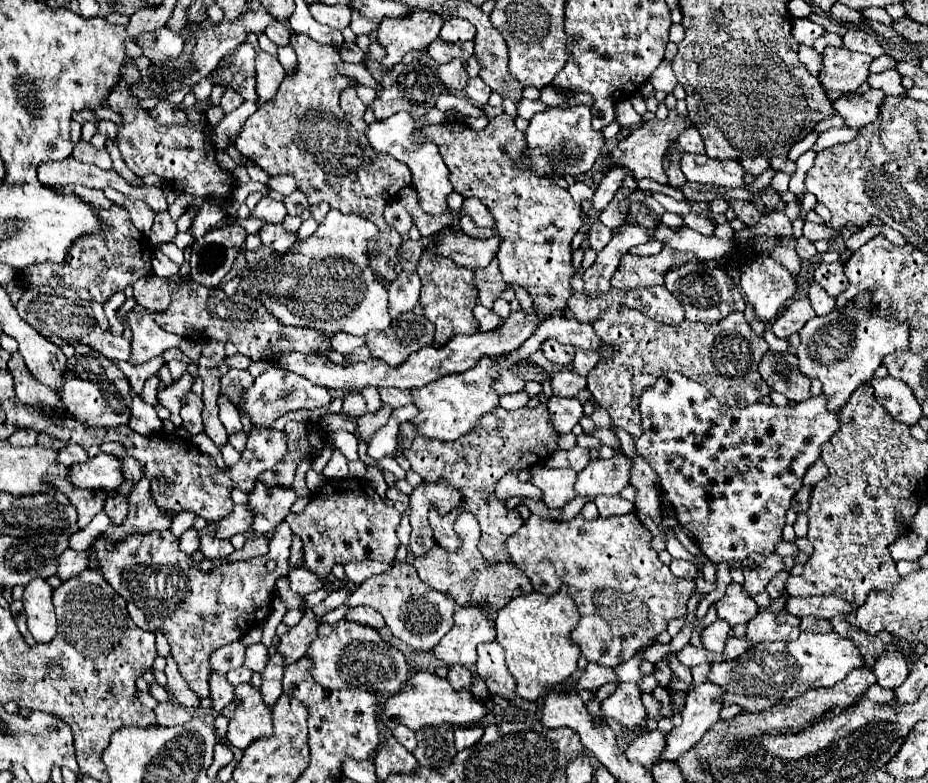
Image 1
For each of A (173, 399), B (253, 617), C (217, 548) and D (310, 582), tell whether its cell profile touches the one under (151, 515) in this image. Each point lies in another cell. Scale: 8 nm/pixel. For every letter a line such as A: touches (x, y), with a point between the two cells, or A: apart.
A: apart
B: touches (132, 535)
C: apart
D: apart

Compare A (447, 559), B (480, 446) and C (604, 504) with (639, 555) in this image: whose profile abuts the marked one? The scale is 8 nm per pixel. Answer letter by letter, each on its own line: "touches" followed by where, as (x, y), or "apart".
A: touches (524, 574)
B: touches (507, 538)
C: touches (617, 515)

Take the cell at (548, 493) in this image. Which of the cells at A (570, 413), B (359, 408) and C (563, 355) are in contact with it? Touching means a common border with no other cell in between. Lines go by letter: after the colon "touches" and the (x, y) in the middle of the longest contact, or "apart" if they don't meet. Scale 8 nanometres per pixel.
A: apart
B: apart
C: apart

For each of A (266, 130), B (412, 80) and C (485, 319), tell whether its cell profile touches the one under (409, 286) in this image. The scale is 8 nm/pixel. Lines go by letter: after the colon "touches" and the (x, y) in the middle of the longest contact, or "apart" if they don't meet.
A: touches (394, 279)
B: apart
C: apart

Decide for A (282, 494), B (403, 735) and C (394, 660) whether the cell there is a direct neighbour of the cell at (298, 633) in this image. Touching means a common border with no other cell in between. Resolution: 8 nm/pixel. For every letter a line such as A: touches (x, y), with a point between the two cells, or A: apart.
A: apart
B: apart
C: touches (313, 640)

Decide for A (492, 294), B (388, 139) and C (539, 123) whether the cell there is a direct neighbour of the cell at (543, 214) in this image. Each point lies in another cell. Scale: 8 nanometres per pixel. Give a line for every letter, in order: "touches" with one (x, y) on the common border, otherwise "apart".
A: touches (501, 273)
B: touches (437, 148)
C: touches (524, 167)

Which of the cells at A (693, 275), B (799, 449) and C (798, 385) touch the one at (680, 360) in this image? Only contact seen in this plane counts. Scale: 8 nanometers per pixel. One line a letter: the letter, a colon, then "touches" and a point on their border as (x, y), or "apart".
A: touches (713, 323)
B: touches (692, 380)
C: touches (760, 373)

